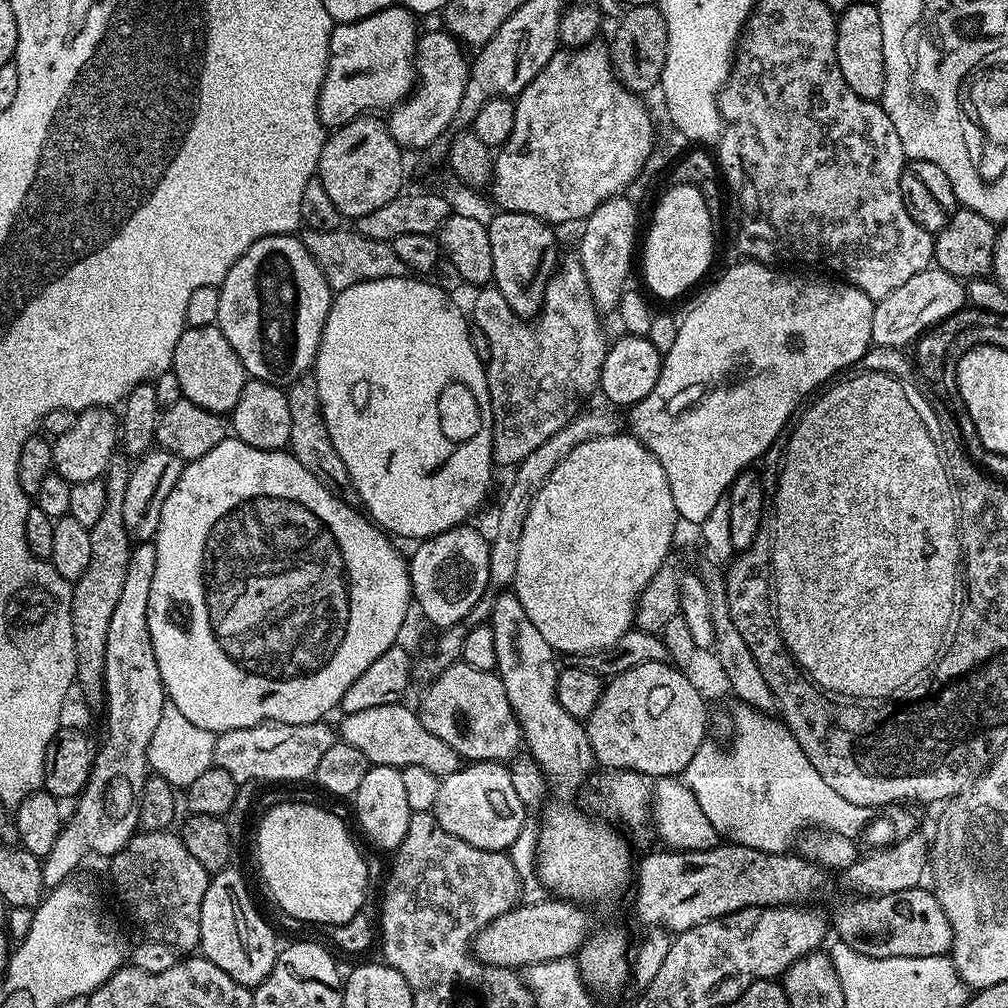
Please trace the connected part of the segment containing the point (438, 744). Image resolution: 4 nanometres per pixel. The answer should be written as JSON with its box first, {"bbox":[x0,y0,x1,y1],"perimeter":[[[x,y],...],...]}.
{"bbox":[338,702,462,778],"perimeter":[[[397,702],[386,706],[373,706],[371,710],[358,710],[358,714],[345,715],[340,728],[338,724],[339,739],[343,743],[358,746],[358,750],[362,750],[362,754],[366,754],[369,765],[381,764],[399,769],[406,766],[426,766],[426,770],[430,770],[441,778],[457,772],[462,767],[462,757],[450,746],[446,746],[446,742],[442,742],[442,738],[430,734],[430,730],[426,730],[426,726],[422,726],[419,715],[413,709],[411,712],[406,705],[407,703]]]}

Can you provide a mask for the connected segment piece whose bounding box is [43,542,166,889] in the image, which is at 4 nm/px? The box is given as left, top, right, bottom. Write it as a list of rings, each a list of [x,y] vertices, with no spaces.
[[[137,543],[132,549],[130,566],[126,566],[126,583],[122,586],[118,607],[110,618],[110,631],[106,638],[102,701],[104,741],[95,749],[90,778],[75,801],[76,813],[69,820],[67,817],[58,834],[58,842],[54,842],[54,850],[50,850],[43,861],[44,883],[49,889],[69,879],[75,873],[72,871],[91,852],[105,858],[115,856],[138,831],[138,786],[150,775],[147,747],[166,701],[162,674],[158,674],[158,658],[154,658],[148,629],[150,582],[154,578],[155,565],[155,543]]]

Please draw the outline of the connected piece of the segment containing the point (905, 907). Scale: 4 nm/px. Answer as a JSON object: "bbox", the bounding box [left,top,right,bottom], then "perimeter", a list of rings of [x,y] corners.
{"bbox":[834,886,952,958],"perimeter":[[[921,886],[911,888],[910,890],[898,890],[896,894],[886,894],[885,896],[860,896],[855,898],[849,904],[844,904],[836,912],[836,920],[834,916],[834,928],[841,932],[845,941],[851,942],[858,951],[866,954],[870,958],[934,958],[935,956],[948,956],[952,950],[952,927],[950,926],[950,918],[946,918],[946,910],[942,910],[942,906],[938,902],[936,893],[927,887]]]}

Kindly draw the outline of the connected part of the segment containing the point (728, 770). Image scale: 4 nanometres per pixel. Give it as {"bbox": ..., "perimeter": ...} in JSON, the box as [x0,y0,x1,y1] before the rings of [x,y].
{"bbox":[682,706,870,853],"perimeter":[[[747,706],[737,707],[736,737],[725,752],[712,742],[705,742],[690,758],[690,766],[682,773],[682,779],[687,784],[694,798],[698,798],[698,806],[702,806],[702,814],[710,818],[710,826],[721,837],[737,844],[745,844],[754,850],[763,852],[787,853],[792,843],[797,843],[798,837],[805,830],[823,830],[825,833],[844,835],[856,838],[863,833],[870,819],[869,809],[854,806],[854,802],[846,802],[842,794],[834,794],[822,774],[814,770],[810,758],[798,746],[791,732],[783,723],[772,720],[771,715],[757,712]]]}

